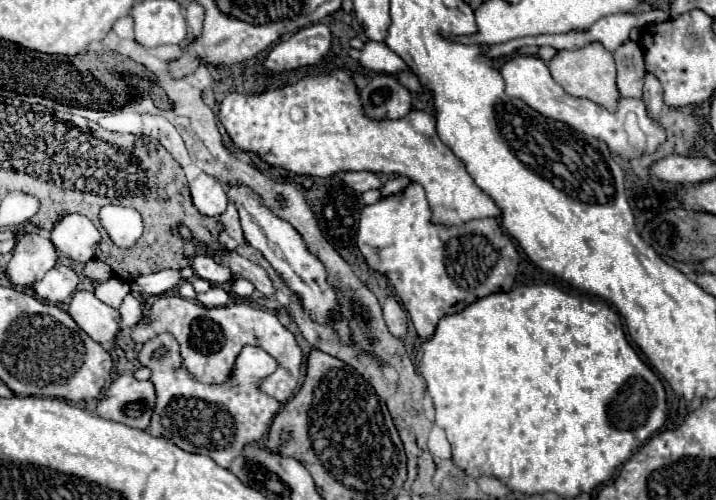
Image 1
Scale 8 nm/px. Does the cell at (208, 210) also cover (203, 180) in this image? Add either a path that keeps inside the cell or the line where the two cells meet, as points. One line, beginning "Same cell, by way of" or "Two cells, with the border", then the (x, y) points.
Same cell, by way of (203, 203)

